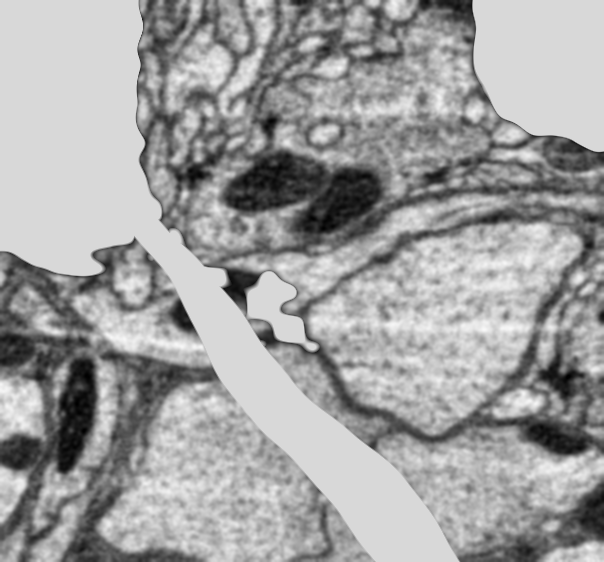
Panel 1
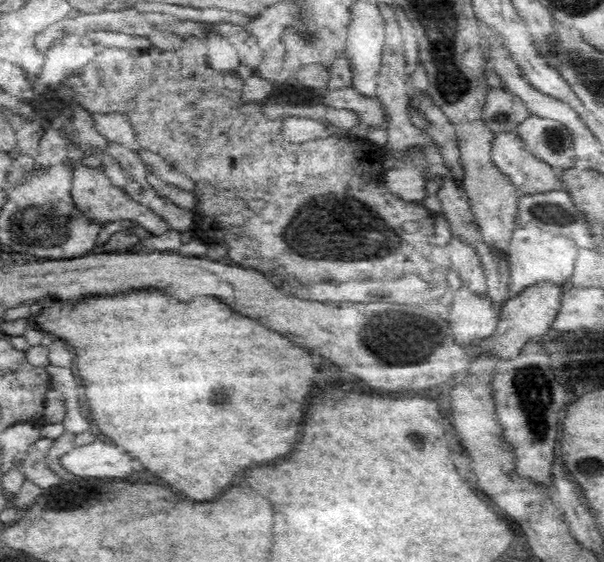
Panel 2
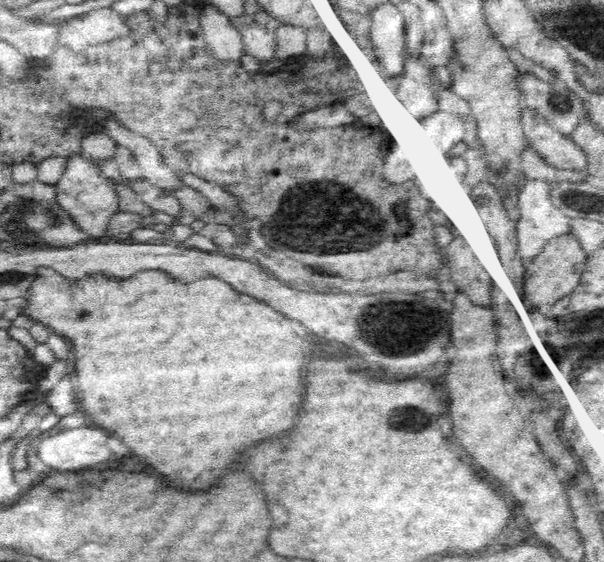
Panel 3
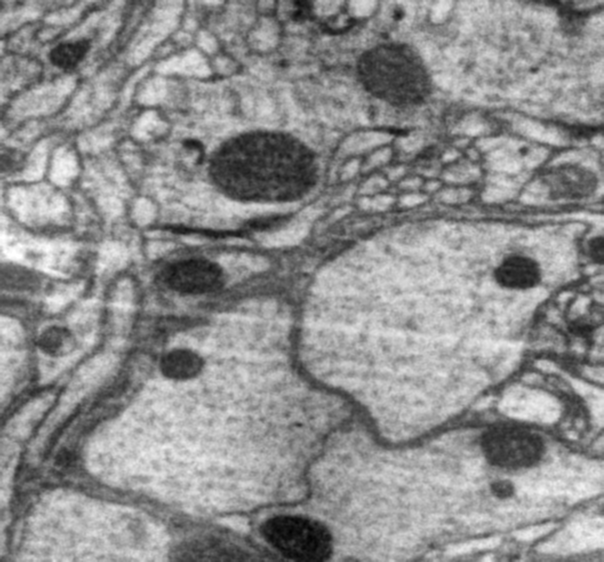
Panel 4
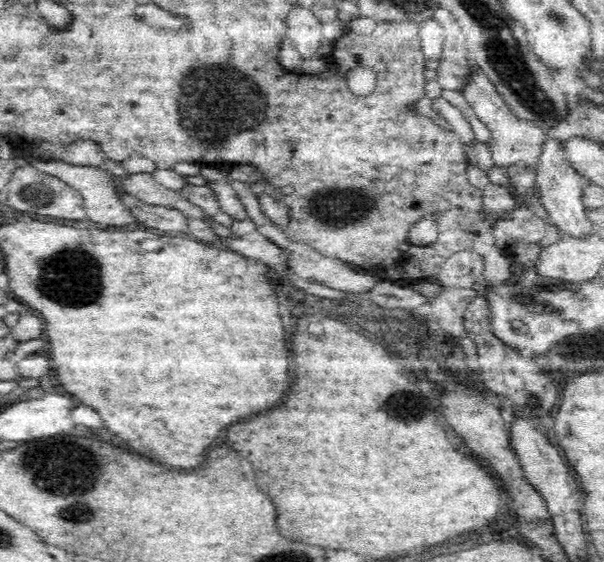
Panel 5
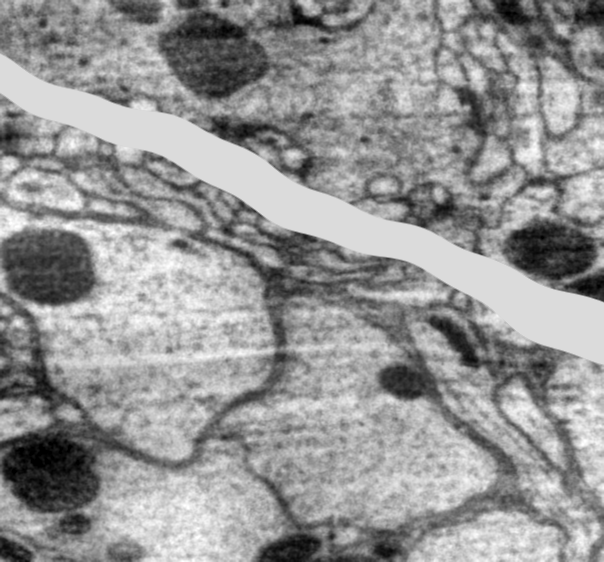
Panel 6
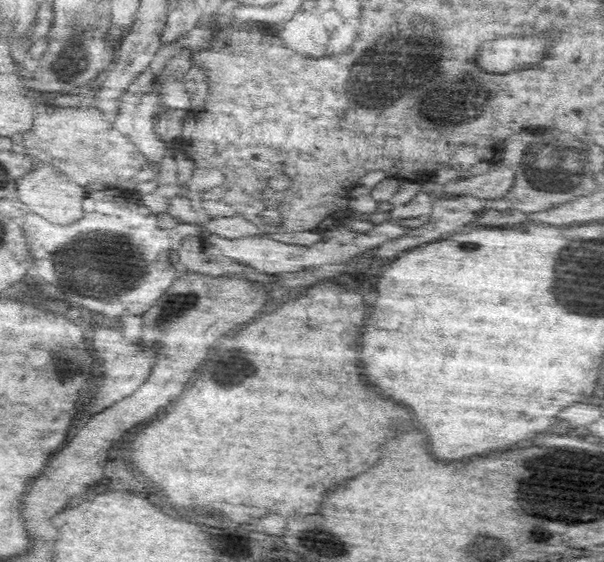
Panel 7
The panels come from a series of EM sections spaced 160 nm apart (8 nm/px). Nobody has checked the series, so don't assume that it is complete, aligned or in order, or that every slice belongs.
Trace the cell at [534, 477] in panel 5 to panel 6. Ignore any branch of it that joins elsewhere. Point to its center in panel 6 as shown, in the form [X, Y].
[515, 400]

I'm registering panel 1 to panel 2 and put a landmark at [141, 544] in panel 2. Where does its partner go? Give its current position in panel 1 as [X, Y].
[500, 479]

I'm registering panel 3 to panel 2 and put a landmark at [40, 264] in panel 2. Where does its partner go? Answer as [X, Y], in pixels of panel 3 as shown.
[38, 255]

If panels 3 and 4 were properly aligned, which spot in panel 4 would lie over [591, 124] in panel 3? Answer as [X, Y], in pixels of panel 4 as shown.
[22, 84]

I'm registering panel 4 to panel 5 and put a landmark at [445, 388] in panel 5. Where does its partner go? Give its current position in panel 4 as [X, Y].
[145, 334]

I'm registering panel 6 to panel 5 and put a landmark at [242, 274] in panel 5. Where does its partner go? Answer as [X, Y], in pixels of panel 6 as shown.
[235, 266]

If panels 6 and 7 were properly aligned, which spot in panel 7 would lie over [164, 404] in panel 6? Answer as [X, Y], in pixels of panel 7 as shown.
[463, 408]

